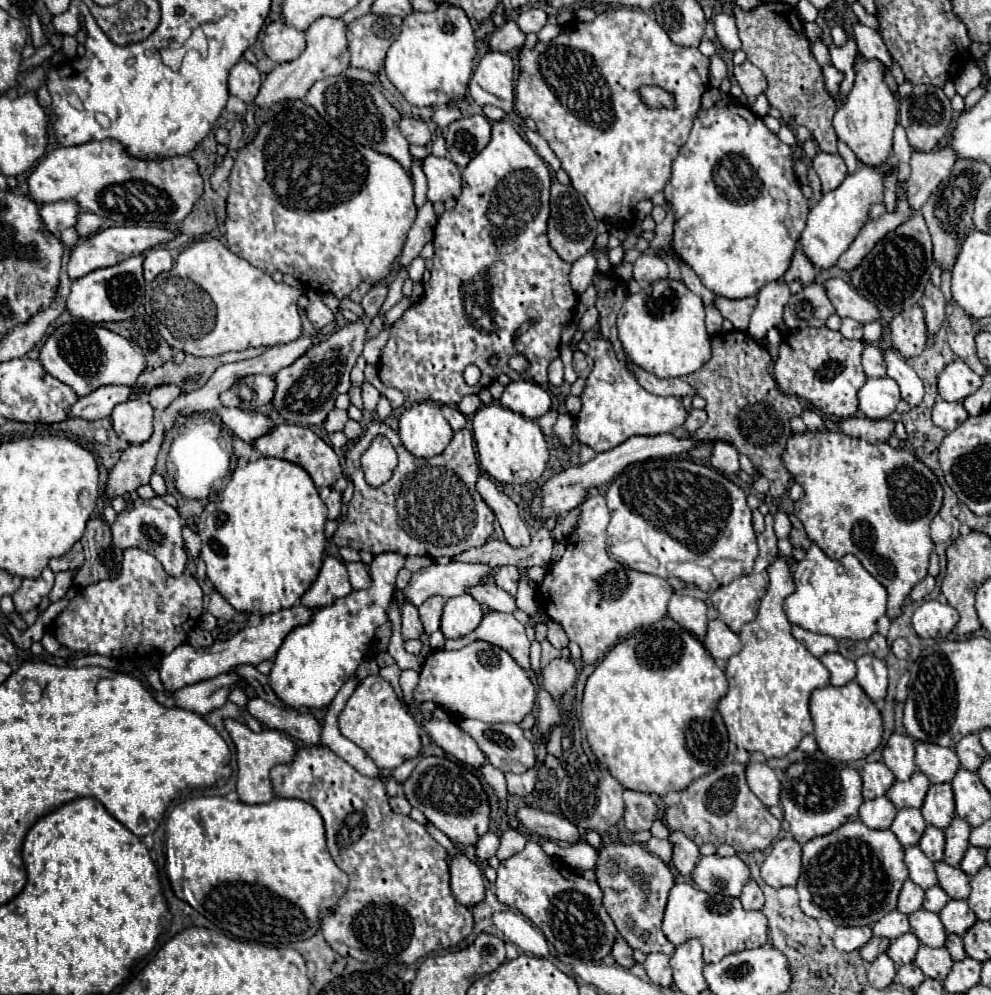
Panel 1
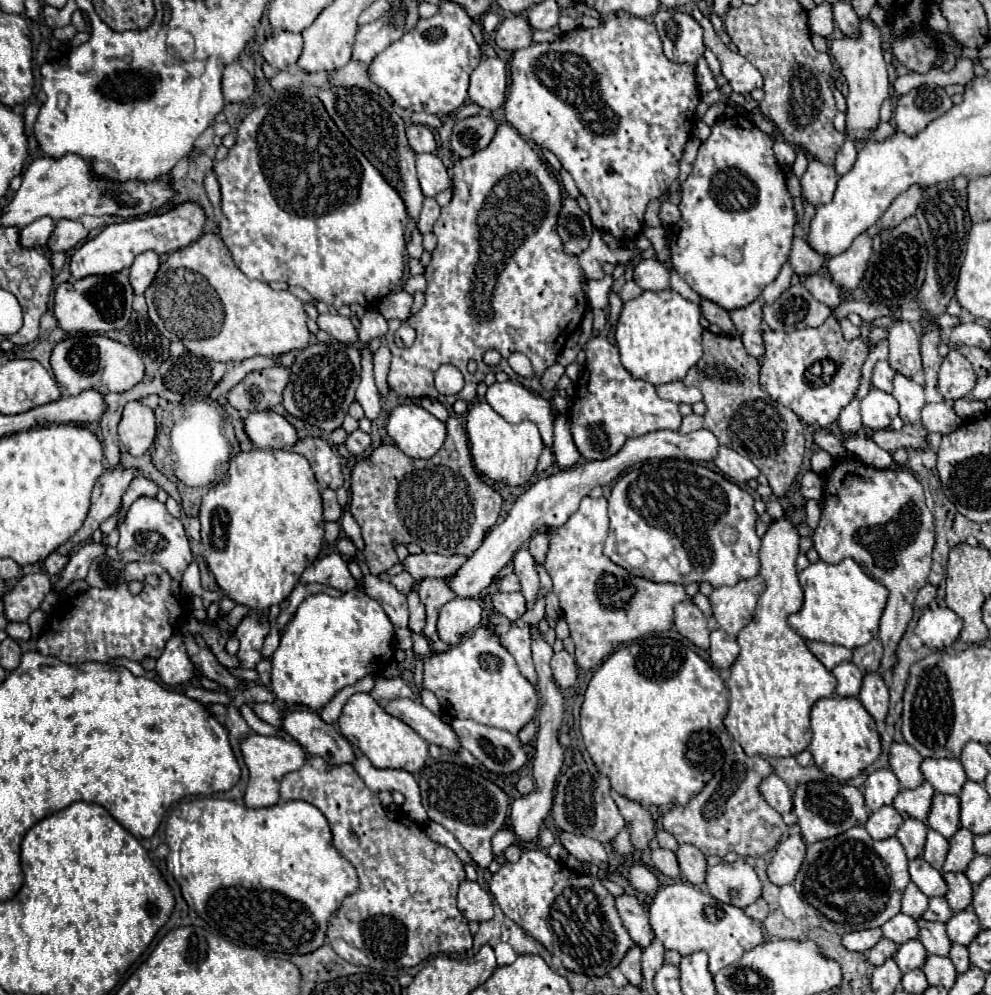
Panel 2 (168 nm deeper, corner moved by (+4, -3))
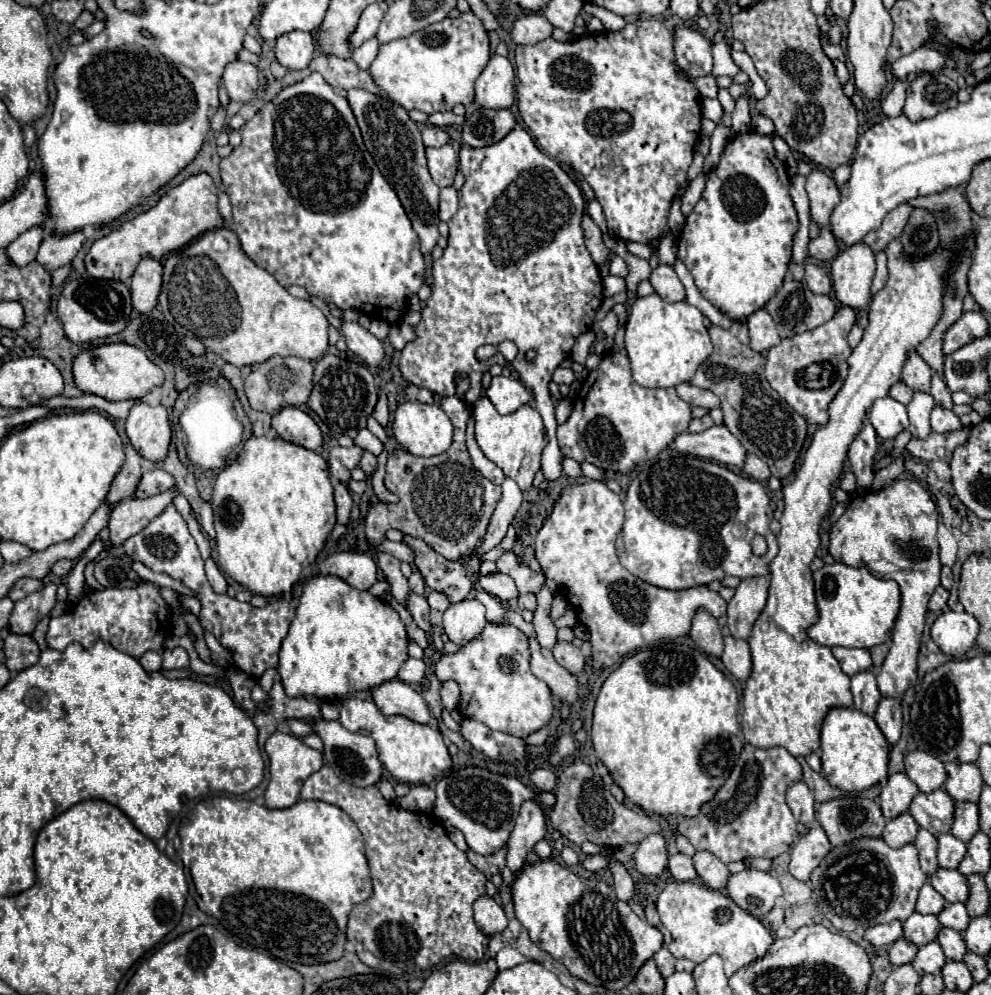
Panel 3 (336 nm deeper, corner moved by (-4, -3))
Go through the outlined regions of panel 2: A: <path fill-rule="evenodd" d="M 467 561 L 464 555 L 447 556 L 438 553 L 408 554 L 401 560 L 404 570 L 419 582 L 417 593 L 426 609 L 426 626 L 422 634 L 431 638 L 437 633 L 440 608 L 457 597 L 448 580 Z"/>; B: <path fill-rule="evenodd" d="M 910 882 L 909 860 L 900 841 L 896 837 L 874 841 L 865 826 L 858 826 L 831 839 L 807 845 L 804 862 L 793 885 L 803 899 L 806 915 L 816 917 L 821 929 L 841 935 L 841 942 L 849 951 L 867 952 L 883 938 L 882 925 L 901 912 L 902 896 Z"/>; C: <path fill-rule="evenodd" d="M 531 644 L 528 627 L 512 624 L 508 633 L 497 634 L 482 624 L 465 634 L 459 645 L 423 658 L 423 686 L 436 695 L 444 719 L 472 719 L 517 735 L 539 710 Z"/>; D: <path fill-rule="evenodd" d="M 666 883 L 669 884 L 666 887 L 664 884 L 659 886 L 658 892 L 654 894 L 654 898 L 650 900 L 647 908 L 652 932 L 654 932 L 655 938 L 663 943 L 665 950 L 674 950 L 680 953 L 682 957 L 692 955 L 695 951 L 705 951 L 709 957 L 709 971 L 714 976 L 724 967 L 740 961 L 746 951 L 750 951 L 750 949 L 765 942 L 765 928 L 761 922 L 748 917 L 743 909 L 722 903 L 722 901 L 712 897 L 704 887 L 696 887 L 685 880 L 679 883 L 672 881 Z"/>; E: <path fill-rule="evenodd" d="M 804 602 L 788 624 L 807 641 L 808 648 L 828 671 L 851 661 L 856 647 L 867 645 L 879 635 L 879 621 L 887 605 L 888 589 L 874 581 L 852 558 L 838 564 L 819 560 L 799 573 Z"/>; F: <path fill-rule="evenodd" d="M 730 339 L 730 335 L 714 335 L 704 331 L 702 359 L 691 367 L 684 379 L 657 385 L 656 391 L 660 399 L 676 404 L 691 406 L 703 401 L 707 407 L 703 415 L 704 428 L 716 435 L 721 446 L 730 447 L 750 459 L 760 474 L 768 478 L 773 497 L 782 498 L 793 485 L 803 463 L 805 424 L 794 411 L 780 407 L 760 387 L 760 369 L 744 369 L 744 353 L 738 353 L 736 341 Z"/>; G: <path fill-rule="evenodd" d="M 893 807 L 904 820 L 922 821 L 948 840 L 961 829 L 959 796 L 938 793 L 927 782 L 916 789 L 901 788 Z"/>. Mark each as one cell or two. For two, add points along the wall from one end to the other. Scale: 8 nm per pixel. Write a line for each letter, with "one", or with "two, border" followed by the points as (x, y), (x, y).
A: two, border (449, 577), (424, 576), (418, 581)
B: two, border (881, 928), (879, 926), (863, 928), (848, 932), (842, 936)
C: two, border (499, 634), (499, 641), (511, 654), (518, 670), (535, 685)
D: one
E: two, border (807, 641), (818, 640), (831, 644), (840, 644), (852, 650)
F: two, border (680, 380), (695, 386), (701, 393), (703, 400)
G: two, border (937, 792), (933, 796), (931, 807), (928, 810), (928, 824)

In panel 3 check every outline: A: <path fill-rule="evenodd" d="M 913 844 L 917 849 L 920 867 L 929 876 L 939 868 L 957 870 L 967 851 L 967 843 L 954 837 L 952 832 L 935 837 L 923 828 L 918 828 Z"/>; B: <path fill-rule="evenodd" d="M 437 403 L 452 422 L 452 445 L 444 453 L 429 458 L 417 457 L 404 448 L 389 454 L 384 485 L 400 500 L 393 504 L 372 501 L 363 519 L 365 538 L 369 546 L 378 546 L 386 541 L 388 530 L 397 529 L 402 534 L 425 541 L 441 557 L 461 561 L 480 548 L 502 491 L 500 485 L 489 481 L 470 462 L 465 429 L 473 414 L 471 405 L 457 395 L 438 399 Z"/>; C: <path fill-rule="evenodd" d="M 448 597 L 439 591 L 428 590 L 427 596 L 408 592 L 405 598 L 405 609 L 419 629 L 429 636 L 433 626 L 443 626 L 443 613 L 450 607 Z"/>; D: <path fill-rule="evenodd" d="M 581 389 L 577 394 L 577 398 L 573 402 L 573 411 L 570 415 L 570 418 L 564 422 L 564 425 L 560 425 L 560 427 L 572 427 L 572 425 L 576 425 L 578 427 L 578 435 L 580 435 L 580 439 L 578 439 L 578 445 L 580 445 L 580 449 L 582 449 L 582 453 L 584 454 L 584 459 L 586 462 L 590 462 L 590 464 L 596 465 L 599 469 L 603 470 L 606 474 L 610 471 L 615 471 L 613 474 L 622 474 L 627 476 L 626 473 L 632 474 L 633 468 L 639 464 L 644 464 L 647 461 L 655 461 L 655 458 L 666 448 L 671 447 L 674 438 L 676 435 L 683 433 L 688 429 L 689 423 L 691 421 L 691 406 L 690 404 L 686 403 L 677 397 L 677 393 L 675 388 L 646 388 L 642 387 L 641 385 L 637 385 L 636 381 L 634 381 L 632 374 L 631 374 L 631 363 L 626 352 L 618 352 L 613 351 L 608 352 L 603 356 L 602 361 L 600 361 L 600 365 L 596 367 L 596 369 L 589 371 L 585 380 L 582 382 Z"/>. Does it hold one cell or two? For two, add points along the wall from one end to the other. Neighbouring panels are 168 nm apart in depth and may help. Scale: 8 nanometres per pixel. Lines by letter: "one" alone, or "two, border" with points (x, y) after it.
A: two, border (937, 837), (936, 860), (939, 867)
B: one
C: two, border (426, 596), (428, 619), (432, 626)
D: one

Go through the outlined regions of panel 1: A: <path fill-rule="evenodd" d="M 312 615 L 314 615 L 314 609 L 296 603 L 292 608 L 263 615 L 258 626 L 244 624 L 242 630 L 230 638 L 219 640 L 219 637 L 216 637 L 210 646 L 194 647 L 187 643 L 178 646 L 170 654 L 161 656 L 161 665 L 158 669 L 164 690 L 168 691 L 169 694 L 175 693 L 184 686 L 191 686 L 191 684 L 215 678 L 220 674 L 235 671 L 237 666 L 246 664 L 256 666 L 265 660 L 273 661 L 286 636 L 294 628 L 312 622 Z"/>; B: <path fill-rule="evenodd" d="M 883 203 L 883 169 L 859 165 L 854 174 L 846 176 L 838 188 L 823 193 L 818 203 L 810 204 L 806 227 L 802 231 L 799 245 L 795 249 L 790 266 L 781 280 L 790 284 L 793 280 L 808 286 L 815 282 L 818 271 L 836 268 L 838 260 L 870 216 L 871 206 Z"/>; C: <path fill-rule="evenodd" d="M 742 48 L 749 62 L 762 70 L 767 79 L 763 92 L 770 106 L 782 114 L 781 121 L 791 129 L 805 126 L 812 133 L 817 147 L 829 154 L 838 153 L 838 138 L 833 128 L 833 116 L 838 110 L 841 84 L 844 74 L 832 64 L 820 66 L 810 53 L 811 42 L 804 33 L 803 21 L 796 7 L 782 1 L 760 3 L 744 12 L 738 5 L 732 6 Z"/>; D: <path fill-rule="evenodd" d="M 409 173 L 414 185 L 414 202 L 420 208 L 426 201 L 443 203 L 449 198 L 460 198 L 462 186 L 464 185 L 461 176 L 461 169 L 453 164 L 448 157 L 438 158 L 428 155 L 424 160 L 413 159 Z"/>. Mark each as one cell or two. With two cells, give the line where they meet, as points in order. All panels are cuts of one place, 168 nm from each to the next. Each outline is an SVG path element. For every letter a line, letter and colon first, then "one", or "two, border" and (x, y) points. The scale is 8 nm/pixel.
A: one
B: two, border (799, 246), (807, 259), (817, 271)
C: two, border (821, 66), (823, 86), (826, 92), (836, 101)
D: two, border (421, 161), (421, 169), (426, 179), (427, 200)

